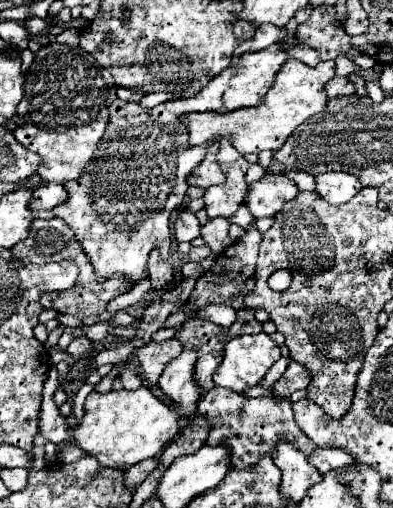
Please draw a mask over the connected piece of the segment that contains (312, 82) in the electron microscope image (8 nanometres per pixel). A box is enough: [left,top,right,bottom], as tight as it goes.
[187,58,335,152]

